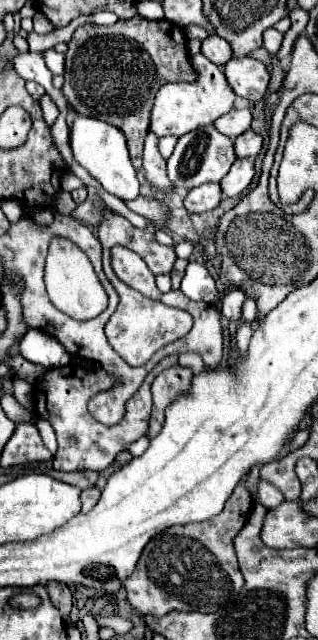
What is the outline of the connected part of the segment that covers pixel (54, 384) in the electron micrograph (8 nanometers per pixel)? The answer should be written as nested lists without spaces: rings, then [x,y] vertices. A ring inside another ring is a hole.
[[[177,354],[163,358],[147,374],[141,388],[129,400],[125,418],[115,426],[103,426],[87,410],[87,402],[91,396],[95,396],[99,391],[111,390],[111,386],[117,382],[111,374],[107,374],[102,368],[99,370],[99,374],[97,370],[85,368],[85,366],[63,366],[63,368],[47,370],[47,374],[43,376],[43,380],[39,384],[39,392],[35,394],[35,406],[37,406],[39,416],[47,418],[57,434],[59,450],[55,454],[55,460],[52,460],[53,468],[63,470],[63,472],[73,472],[73,470],[97,470],[97,472],[101,472],[109,464],[113,464],[115,456],[121,450],[125,450],[129,444],[133,444],[137,438],[141,438],[147,432],[151,415],[149,386],[157,374],[167,370],[167,366],[175,366],[177,358],[179,358]],[[69,438],[75,438],[75,442],[71,442]]]

